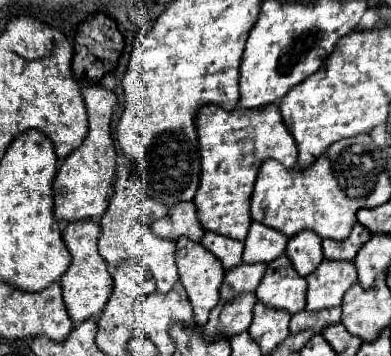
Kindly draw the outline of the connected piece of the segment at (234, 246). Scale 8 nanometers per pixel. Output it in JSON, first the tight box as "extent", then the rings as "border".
{"extent":[200,231,244,271],"border":[[[206,231],[204,239],[200,243],[204,249],[208,249],[210,253],[214,253],[218,257],[224,271],[230,271],[242,263],[242,249],[244,249],[242,241],[234,241],[234,239],[228,239],[224,235]]]}

